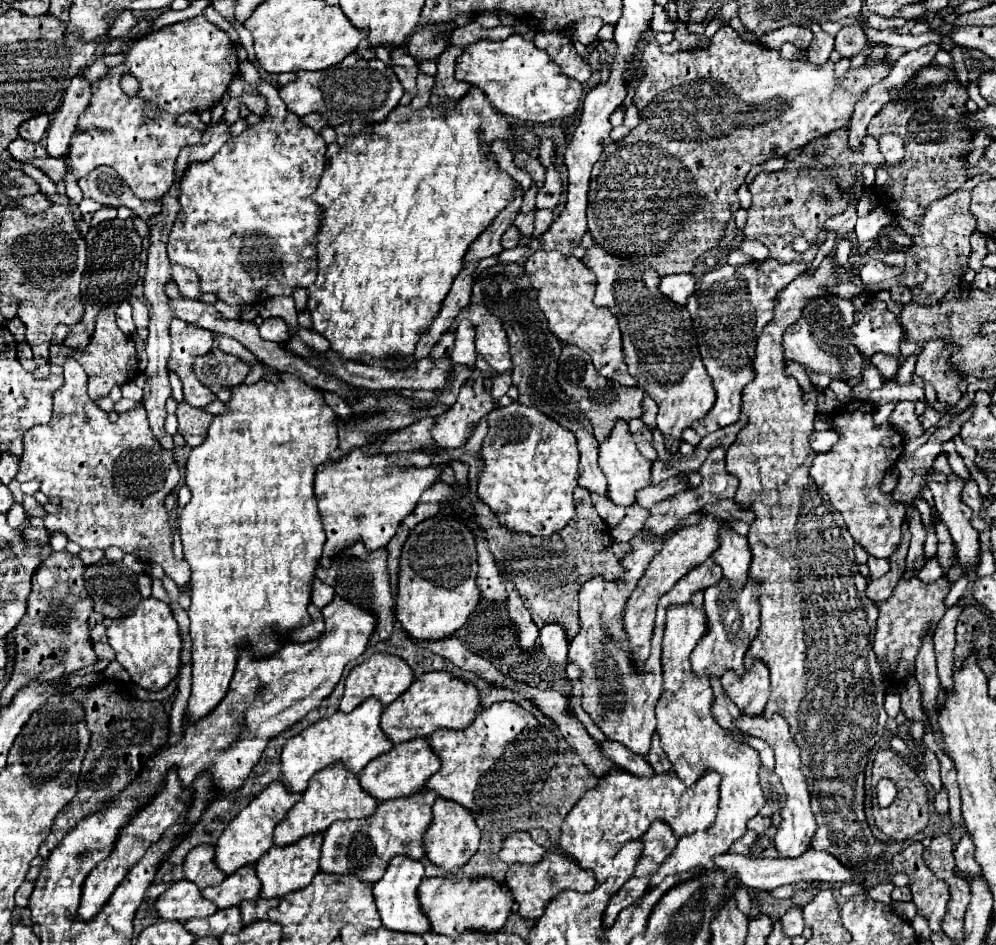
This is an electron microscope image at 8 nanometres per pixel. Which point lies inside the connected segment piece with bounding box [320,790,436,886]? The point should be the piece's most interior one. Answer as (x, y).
(362, 848)

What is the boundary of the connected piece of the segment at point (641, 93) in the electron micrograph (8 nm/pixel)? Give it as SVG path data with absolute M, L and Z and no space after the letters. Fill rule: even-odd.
M722 26L712 36L710 48L676 52L672 56L662 54L654 40L648 42L634 70L634 74L646 72L634 94L642 122L628 136L612 142L592 170L588 230L594 242L608 250L608 254L638 258L660 276L692 272L694 262L702 258L704 252L718 248L724 240L726 224L740 208L738 188L744 184L746 174L770 158L786 156L814 138L844 128L852 118L854 104L862 100L870 86L884 80L890 70L892 64L884 62L864 64L838 78L832 60L822 66L812 64L806 56L786 60L780 56L780 50L744 42L730 26ZM760 108L768 108L772 120L770 114L760 116ZM802 130L808 130L808 136L786 136L804 134ZM720 136L728 136L728 140L736 140L736 144L728 144L728 140L720 140Z

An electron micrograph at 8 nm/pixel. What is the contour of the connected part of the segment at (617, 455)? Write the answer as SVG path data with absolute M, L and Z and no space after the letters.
M622 420L616 422L610 438L604 444L600 444L600 468L608 478L608 496L618 506L636 504L636 492L652 484L652 476L650 476L652 460L648 460L640 454L640 450L636 448L636 444L632 440L628 424Z

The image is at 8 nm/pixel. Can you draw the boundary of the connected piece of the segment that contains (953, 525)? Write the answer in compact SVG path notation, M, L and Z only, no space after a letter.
M946 454L936 460L936 468L940 468L940 472L944 472L948 476L948 484L938 484L938 482L932 482L928 484L928 488L932 490L934 494L934 506L936 510L940 512L940 518L944 524L948 524L950 532L952 532L952 538L954 538L954 544L956 544L956 550L958 550L958 562L962 566L964 572L970 572L970 570L976 570L978 564L980 564L980 540L978 540L978 530L972 526L972 510L962 502L960 498L960 492L962 492L962 486L964 486L964 480L958 478L950 466L948 466L948 458Z

